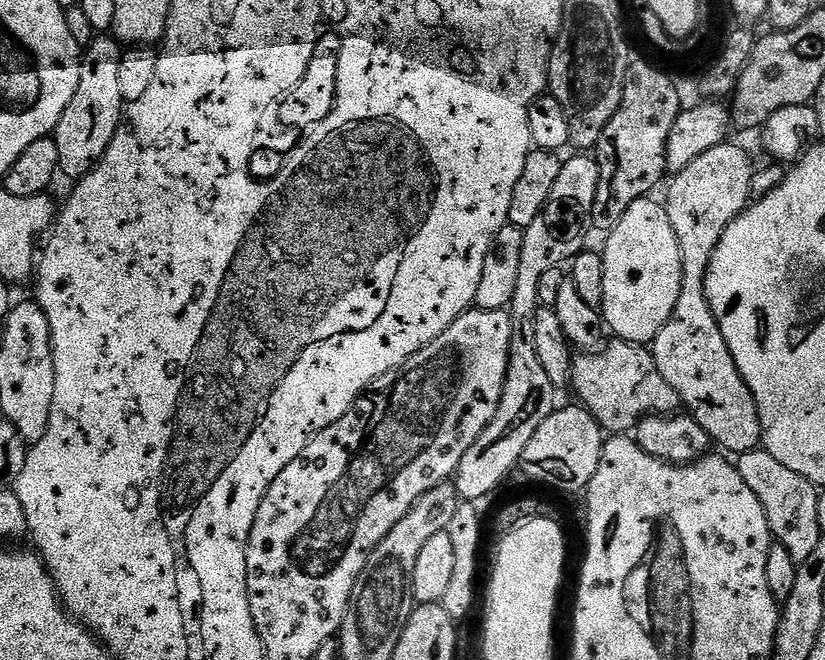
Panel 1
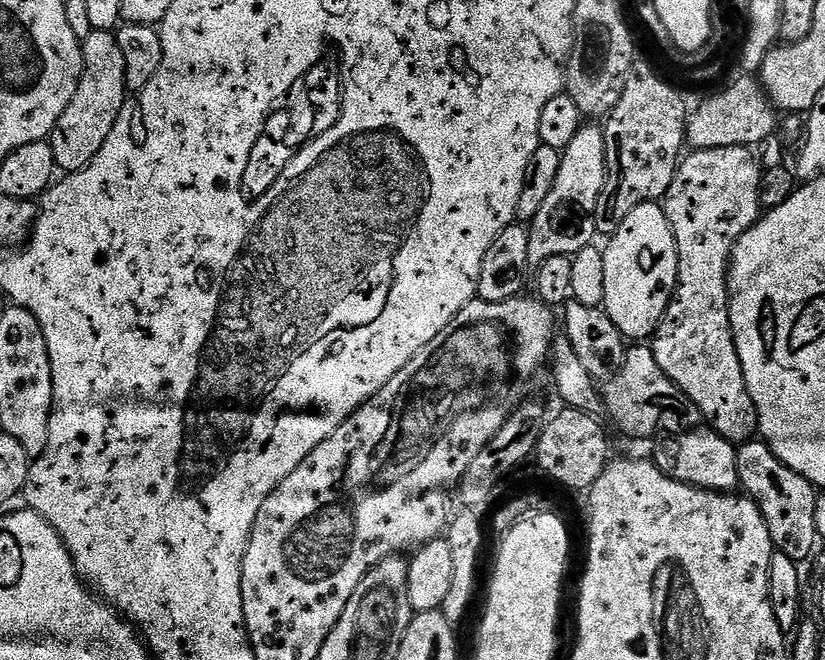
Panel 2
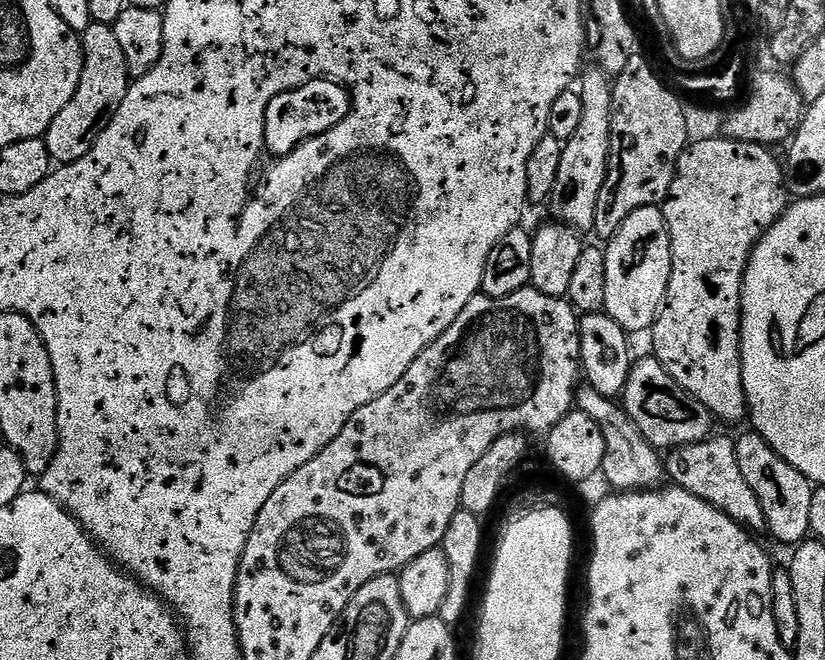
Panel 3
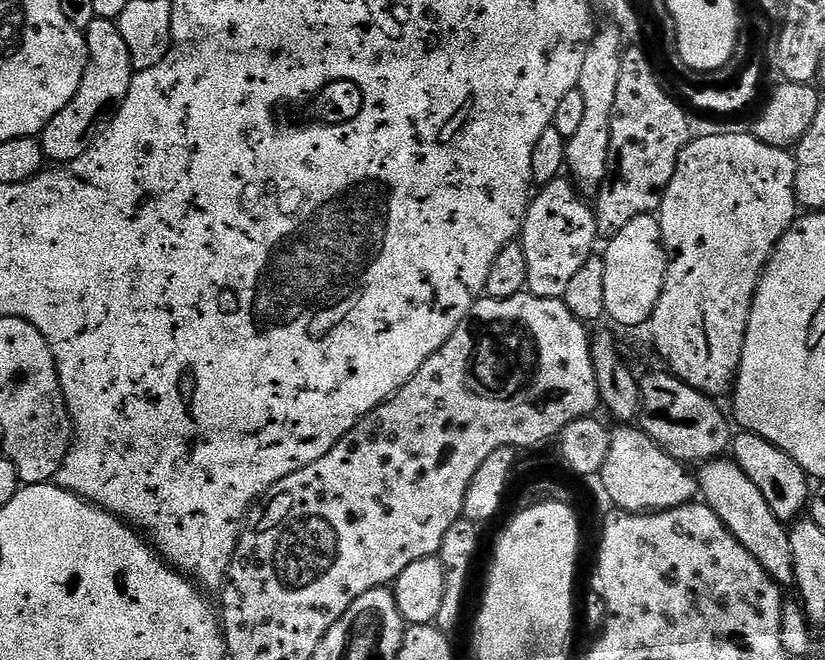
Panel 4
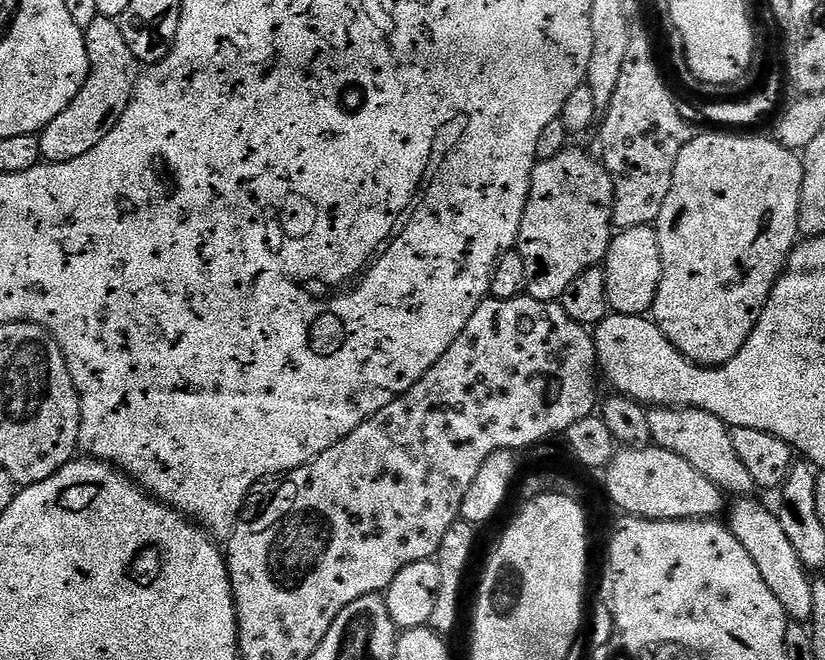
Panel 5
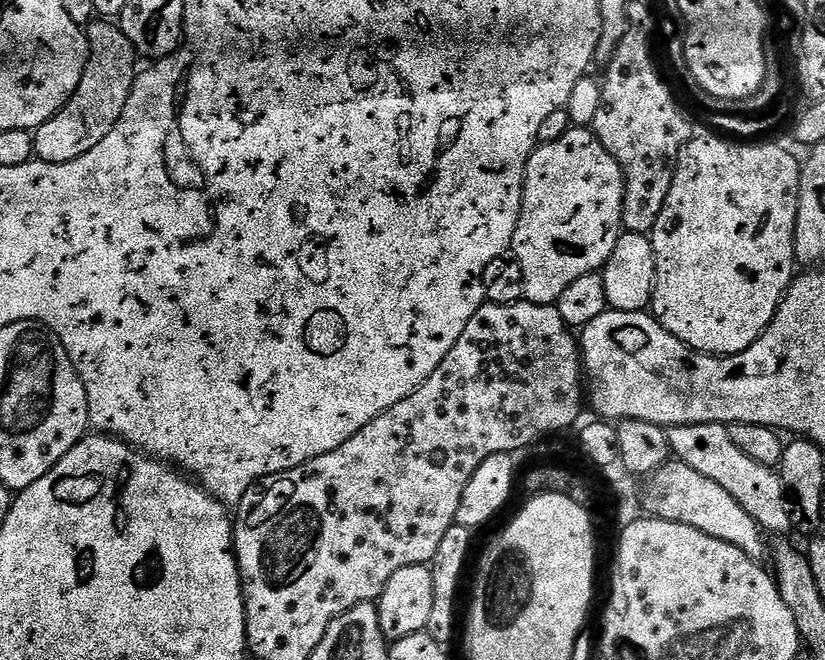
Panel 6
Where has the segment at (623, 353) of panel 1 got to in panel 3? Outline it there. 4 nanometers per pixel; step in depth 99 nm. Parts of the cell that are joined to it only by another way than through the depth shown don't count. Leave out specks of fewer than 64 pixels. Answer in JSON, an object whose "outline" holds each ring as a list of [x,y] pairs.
{"outline":[[[645,355],[645,360],[637,359],[632,365],[628,381],[624,387],[622,407],[628,417],[638,426],[638,430],[652,447],[657,450],[681,448],[687,444],[697,444],[713,435],[714,417],[698,398],[694,398],[657,362],[655,356]]]}

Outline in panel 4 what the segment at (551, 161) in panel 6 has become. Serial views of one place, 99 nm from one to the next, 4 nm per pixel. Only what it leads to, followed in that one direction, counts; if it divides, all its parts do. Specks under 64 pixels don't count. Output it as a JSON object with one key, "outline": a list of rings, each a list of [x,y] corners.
{"outline":[[[571,179],[551,180],[539,191],[531,197],[518,243],[526,250],[527,291],[538,298],[559,300],[576,271],[597,251],[596,214]]]}

